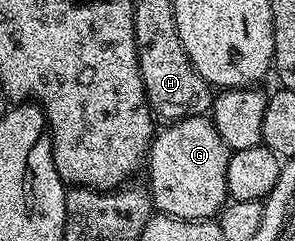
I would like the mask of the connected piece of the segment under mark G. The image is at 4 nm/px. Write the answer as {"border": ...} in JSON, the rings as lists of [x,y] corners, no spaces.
{"border":[[[209,117],[179,118],[167,126],[170,126],[167,130],[159,129],[154,135],[154,141],[150,143],[148,193],[153,209],[157,213],[183,218],[189,222],[213,219],[228,201],[226,184],[231,151],[227,150],[224,140],[220,140],[220,134],[216,132],[214,123]]]}

